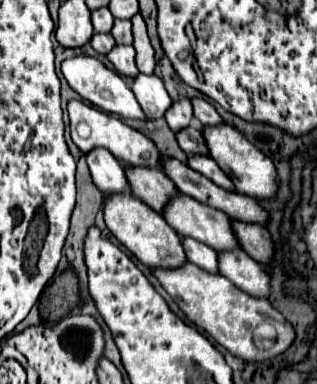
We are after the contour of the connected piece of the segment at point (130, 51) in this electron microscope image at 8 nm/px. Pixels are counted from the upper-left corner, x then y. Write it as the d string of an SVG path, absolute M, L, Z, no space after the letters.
M116 45L108 55L108 61L114 65L114 69L124 77L138 75L136 63L134 63L134 47L132 45Z

